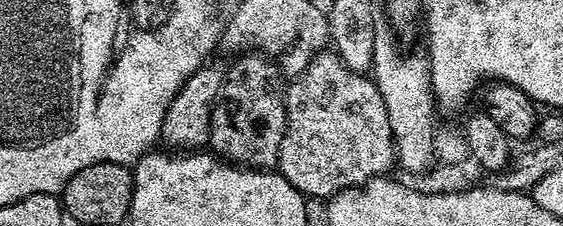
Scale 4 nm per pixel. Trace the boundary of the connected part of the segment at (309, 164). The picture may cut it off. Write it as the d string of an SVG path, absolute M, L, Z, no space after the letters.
M324 49L315 55L313 61L309 61L306 69L290 80L285 91L285 98L287 101L287 128L285 129L285 137L281 141L277 171L278 174L284 175L304 197L316 195L314 197L316 200L326 201L332 195L336 195L338 191L344 191L350 187L362 187L370 179L376 179L379 175L387 175L390 172L390 167L394 168L396 166L393 133L390 132L389 116L386 113L385 102L381 99L381 93L378 92L377 85L366 74L350 71L341 61L341 57L335 54L334 50Z

